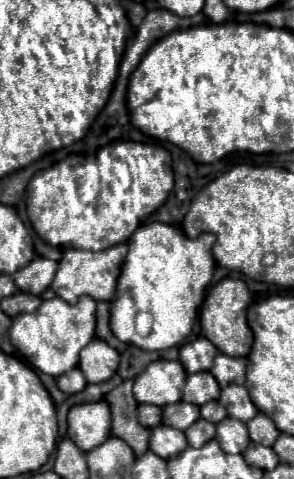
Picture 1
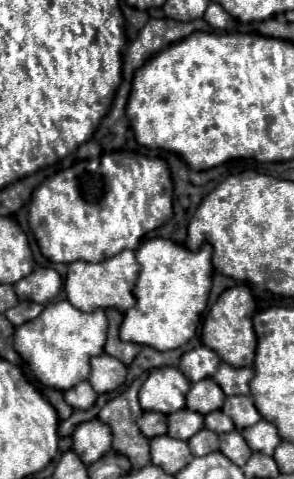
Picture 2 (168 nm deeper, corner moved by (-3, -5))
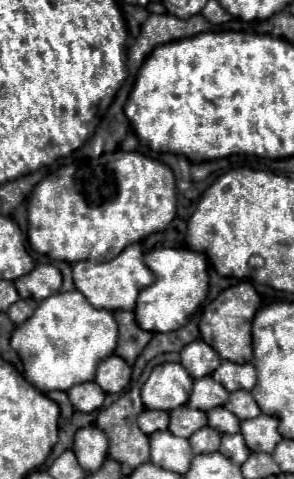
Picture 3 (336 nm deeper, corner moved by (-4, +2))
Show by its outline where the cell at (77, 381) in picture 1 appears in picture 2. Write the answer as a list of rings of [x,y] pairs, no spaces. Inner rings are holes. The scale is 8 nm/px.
[[[88,381],[78,383],[76,387],[64,391],[66,403],[68,403],[70,407],[74,407],[74,409],[80,409],[80,411],[90,409],[90,407],[94,405],[96,397],[98,397],[98,395],[96,395],[96,391],[92,391],[92,385],[90,385]]]

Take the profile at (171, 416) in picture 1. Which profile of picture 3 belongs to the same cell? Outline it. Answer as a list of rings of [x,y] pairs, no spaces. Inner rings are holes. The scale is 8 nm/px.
[[[189,406],[175,408],[173,412],[169,412],[169,416],[169,432],[181,438],[189,438],[193,432],[207,426],[207,414],[201,410],[193,410]]]

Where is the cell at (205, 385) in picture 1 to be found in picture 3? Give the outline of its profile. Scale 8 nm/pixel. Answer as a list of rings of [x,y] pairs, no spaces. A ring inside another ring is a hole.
[[[205,376],[205,378],[193,382],[189,406],[207,412],[211,408],[223,406],[227,402],[227,398],[229,398],[229,392],[221,384],[217,384],[211,376]]]

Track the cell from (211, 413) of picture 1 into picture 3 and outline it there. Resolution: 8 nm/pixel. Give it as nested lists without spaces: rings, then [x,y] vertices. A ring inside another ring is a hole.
[[[219,406],[219,408],[209,410],[207,416],[209,416],[209,426],[215,428],[217,432],[221,432],[221,434],[223,432],[227,432],[227,434],[239,432],[239,418],[233,412]]]

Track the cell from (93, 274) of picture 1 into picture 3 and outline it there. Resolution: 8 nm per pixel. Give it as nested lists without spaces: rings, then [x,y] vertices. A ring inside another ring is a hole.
[[[129,244],[117,258],[109,262],[75,262],[73,264],[73,282],[75,288],[89,300],[91,306],[103,310],[133,310],[137,294],[141,288],[153,282],[153,272],[143,262],[143,246]]]

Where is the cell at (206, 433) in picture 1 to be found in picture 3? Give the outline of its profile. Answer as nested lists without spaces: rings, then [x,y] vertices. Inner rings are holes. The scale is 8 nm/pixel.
[[[205,426],[205,428],[197,430],[197,432],[189,438],[189,442],[193,444],[193,452],[195,452],[195,454],[215,452],[215,450],[219,448],[219,444],[221,444],[221,434],[219,434],[217,430]]]

